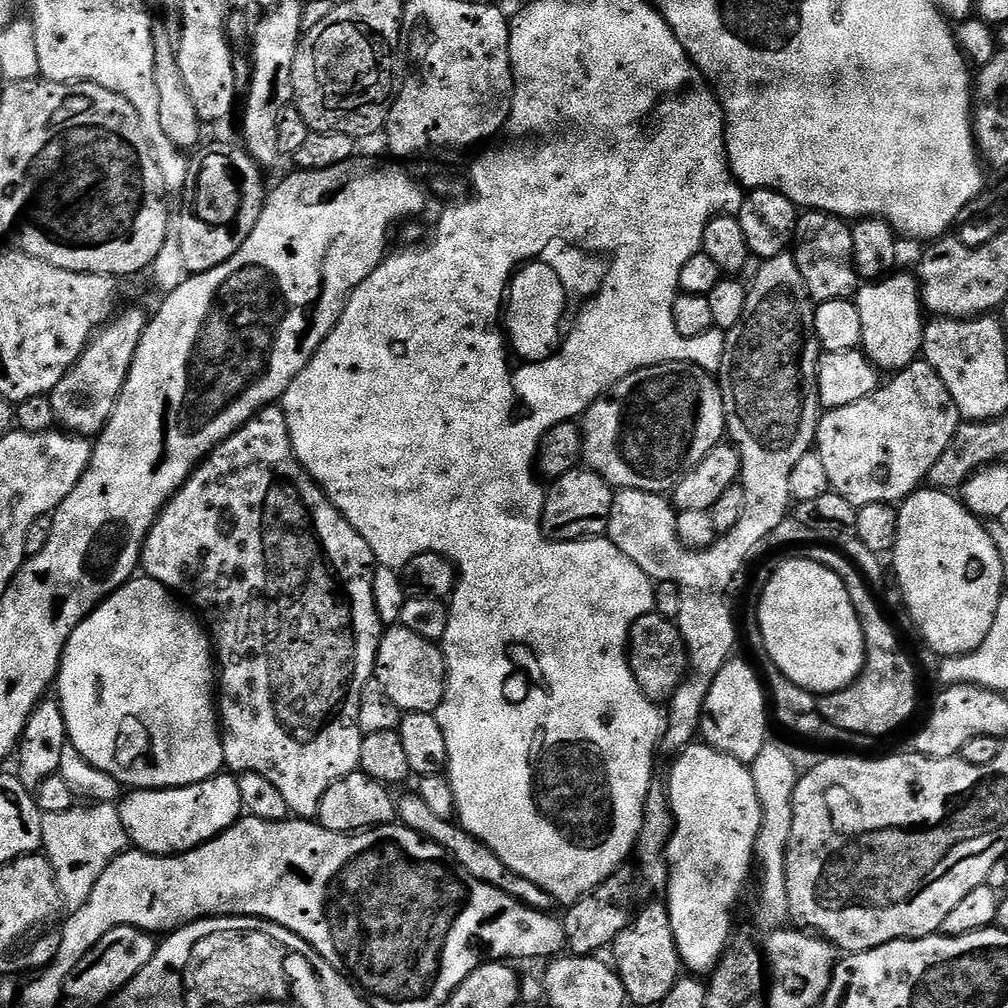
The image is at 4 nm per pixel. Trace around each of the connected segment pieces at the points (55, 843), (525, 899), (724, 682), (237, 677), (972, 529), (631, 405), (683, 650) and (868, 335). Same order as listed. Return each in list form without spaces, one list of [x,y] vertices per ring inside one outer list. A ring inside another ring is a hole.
[[[89,803],[87,806],[74,806],[62,814],[43,814],[43,818],[42,830],[44,831],[46,855],[49,862],[52,863],[52,870],[56,875],[63,907],[68,908],[69,913],[73,913],[80,909],[86,902],[86,898],[90,898],[90,890],[94,890],[94,886],[98,886],[98,878],[102,878],[102,874],[108,869],[110,862],[129,851],[130,841],[122,826],[120,809],[116,804]]]
[[[420,795],[399,797],[398,820],[404,827],[414,830],[424,839],[432,840],[438,846],[442,846],[442,850],[448,852],[448,855],[460,865],[460,869],[466,874],[478,878],[478,882],[486,882],[490,886],[502,890],[502,894],[510,894],[510,898],[514,898],[518,903],[530,906],[539,912],[551,913],[553,911],[554,901],[549,892],[542,890],[542,886],[534,886],[534,882],[522,878],[522,874],[514,874],[514,870],[510,870],[506,866],[506,862],[502,862],[502,858],[498,858],[498,854],[494,854],[481,840],[475,840],[460,827],[459,823],[437,818],[426,807],[426,802],[422,802]]]
[[[739,658],[724,663],[710,686],[710,694],[706,694],[704,717],[700,723],[703,743],[709,744],[717,752],[730,754],[730,758],[738,758],[738,762],[749,766],[755,765],[758,754],[762,754],[762,750],[770,744],[770,700],[766,695],[761,673],[753,665],[752,668]]]
[[[269,406],[263,408],[253,420],[246,422],[230,438],[223,440],[223,442],[205,458],[199,468],[192,473],[191,478],[177,490],[175,496],[168,501],[168,505],[160,512],[160,517],[154,522],[154,526],[150,530],[150,534],[144,543],[144,553],[140,556],[140,563],[142,565],[143,575],[147,577],[147,579],[157,580],[163,588],[167,588],[169,592],[175,594],[177,597],[183,598],[183,596],[185,596],[185,598],[193,604],[191,607],[198,613],[199,619],[203,621],[207,631],[210,633],[210,639],[214,645],[214,656],[218,661],[219,668],[218,716],[222,721],[222,732],[224,737],[224,768],[232,774],[239,774],[241,772],[257,772],[258,774],[262,774],[262,778],[266,778],[266,782],[272,783],[273,786],[281,792],[282,798],[286,798],[286,806],[293,817],[319,817],[320,799],[322,798],[322,794],[326,794],[326,790],[330,790],[330,786],[334,782],[346,778],[360,767],[360,751],[362,750],[364,736],[358,726],[358,702],[362,702],[362,686],[366,686],[366,682],[373,679],[376,670],[376,655],[378,654],[378,646],[380,645],[380,638],[382,635],[382,625],[378,618],[376,607],[374,606],[374,574],[376,573],[378,565],[374,558],[374,554],[370,550],[370,546],[366,546],[366,538],[362,538],[362,534],[358,534],[358,530],[354,530],[354,526],[350,526],[350,522],[346,522],[346,518],[343,514],[328,501],[328,496],[320,489],[320,485],[312,479],[309,472],[298,462],[298,458],[294,454],[292,443],[290,442],[290,430],[286,426],[286,414],[284,413],[283,407]]]
[[[924,486],[903,501],[898,508],[900,517],[896,547],[890,553],[904,604],[913,622],[920,627],[925,642],[934,651],[940,652],[941,657],[965,656],[982,646],[986,634],[990,634],[990,626],[994,626],[998,602],[1006,592],[1002,558],[998,558],[998,550],[994,550],[987,527],[981,517],[968,511],[957,497],[955,500],[952,496],[955,495],[951,491]]]
[[[659,364],[658,366],[643,368],[637,372],[631,372],[626,378],[622,378],[613,388],[608,389],[604,395],[600,396],[588,407],[587,412],[582,417],[582,431],[584,433],[583,463],[591,471],[597,472],[607,484],[611,484],[613,489],[633,488],[643,492],[668,494],[676,489],[680,479],[690,469],[698,466],[698,462],[702,462],[702,458],[706,458],[706,454],[710,454],[710,450],[714,450],[714,446],[718,446],[725,439],[726,409],[724,407],[724,399],[722,398],[722,390],[717,377],[713,373],[704,372],[701,368],[697,368],[695,364]]]
[[[655,614],[638,618],[628,635],[628,665],[634,674],[634,682],[638,682],[638,690],[642,690],[653,704],[660,706],[671,700],[690,671],[688,648],[679,627],[666,617]]]
[[[899,272],[865,283],[854,297],[862,318],[860,348],[884,374],[895,374],[915,364],[924,347],[926,316],[920,303],[920,285],[915,275]]]

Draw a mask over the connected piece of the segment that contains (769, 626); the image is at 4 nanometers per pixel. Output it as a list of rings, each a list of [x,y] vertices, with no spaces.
[[[807,558],[786,561],[769,578],[760,596],[760,636],[774,666],[813,694],[850,686],[864,668],[862,626],[842,578]]]

